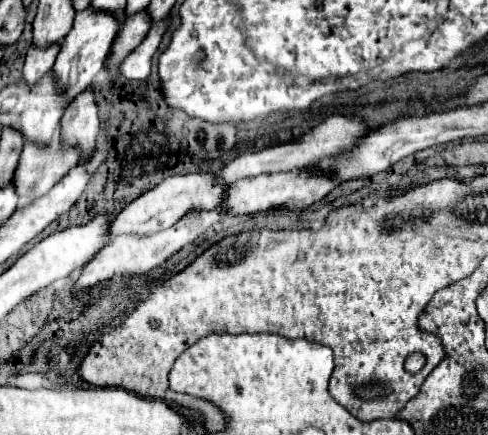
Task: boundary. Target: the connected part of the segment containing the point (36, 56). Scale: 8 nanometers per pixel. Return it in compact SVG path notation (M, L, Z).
M53 43L53 45L47 45L47 47L33 47L31 45L29 51L27 51L27 57L25 57L23 77L29 83L35 83L41 75L45 75L55 63L59 47L61 47L59 43Z

